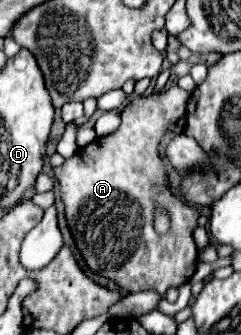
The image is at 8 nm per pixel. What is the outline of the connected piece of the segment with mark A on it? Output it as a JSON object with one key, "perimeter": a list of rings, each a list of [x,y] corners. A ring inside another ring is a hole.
{"perimeter":[[[177,85],[155,95],[133,95],[133,99],[121,111],[121,125],[117,131],[107,137],[97,137],[87,147],[78,149],[71,159],[65,159],[63,165],[53,167],[53,175],[59,181],[61,199],[65,205],[65,219],[75,245],[83,255],[83,261],[93,273],[115,281],[129,293],[149,289],[165,297],[167,289],[187,283],[197,267],[193,229],[197,227],[199,213],[171,193],[165,167],[159,157],[159,141],[169,131],[169,125],[185,115],[187,99],[189,93]],[[155,207],[163,207],[171,219],[171,227],[165,235],[159,235],[153,229]]]}

